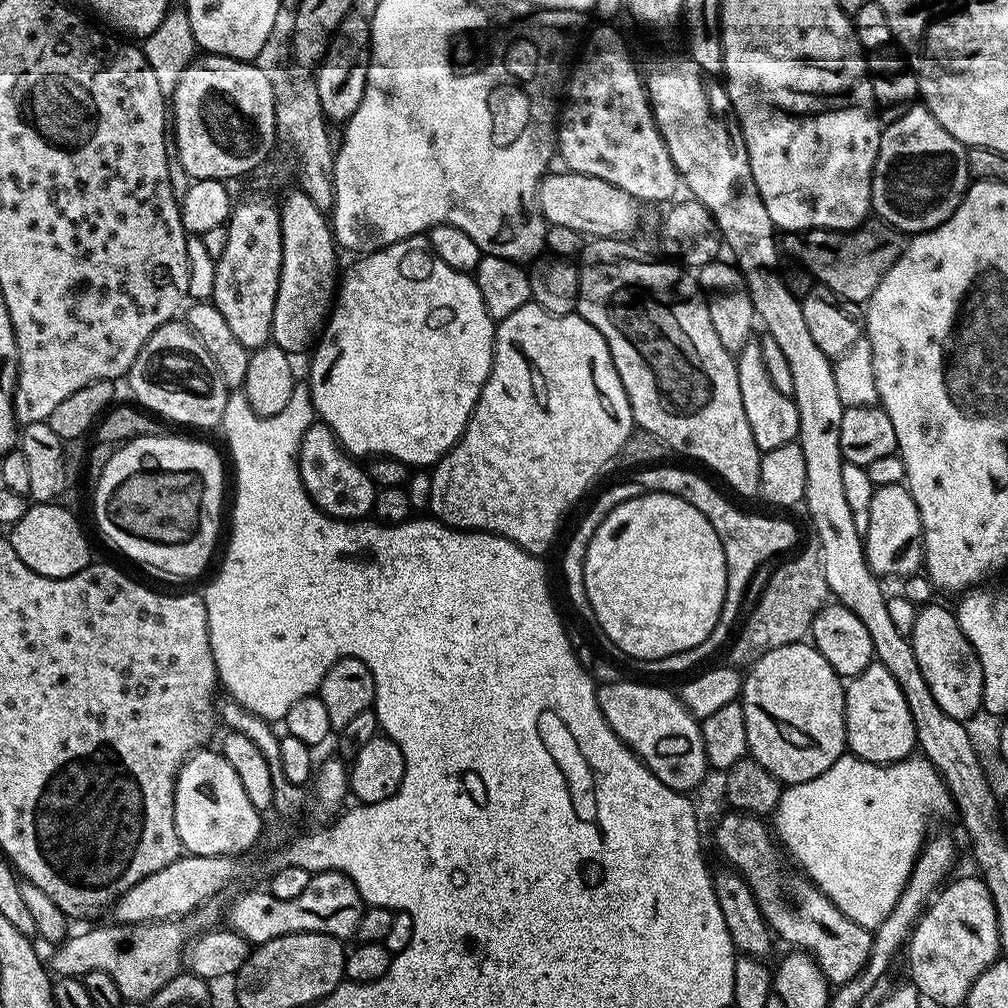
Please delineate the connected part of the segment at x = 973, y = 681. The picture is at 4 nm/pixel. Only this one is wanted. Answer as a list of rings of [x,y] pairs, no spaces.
[[[929,602],[917,611],[914,618],[914,630],[910,634],[914,654],[918,654],[918,666],[922,666],[922,674],[926,678],[926,683],[934,693],[934,699],[937,700],[938,706],[950,714],[950,718],[955,720],[971,721],[971,716],[981,711],[982,701],[984,699],[984,671],[980,665],[980,659],[976,656],[972,644],[966,638],[961,621],[948,608],[943,608],[937,602]]]

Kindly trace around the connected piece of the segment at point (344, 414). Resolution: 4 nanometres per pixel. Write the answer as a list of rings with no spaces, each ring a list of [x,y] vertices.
[[[427,235],[408,236],[376,252],[361,255],[357,260],[360,261],[345,276],[343,273],[339,281],[326,327],[311,353],[312,369],[308,372],[306,383],[312,395],[312,406],[316,409],[317,417],[330,426],[330,430],[349,456],[401,460],[413,469],[427,469],[429,466],[435,466],[460,441],[464,427],[468,425],[468,418],[476,408],[482,386],[488,380],[492,369],[492,349],[496,347],[496,324],[486,310],[486,302],[482,302],[482,294],[475,279],[469,273],[446,266],[442,258],[432,253]]]

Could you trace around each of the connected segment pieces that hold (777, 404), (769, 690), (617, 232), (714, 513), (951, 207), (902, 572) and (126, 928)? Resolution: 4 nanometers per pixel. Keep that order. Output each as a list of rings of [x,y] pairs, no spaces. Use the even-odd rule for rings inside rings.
[[[749,342],[741,352],[735,353],[735,358],[738,370],[738,390],[742,394],[742,407],[746,410],[746,422],[750,422],[750,434],[754,434],[754,442],[759,446],[761,453],[774,450],[774,446],[786,446],[793,443],[800,435],[796,401],[792,396],[782,394],[782,390],[778,390],[778,386],[770,382],[770,374],[766,374],[766,362],[762,362],[762,350],[759,343]]]
[[[801,642],[790,646],[778,646],[778,650],[770,650],[759,656],[756,663],[747,669],[746,675],[743,677],[743,688],[738,699],[738,703],[742,706],[742,714],[746,718],[746,738],[751,759],[759,762],[766,770],[770,770],[770,774],[774,774],[774,778],[784,786],[810,782],[814,778],[818,778],[818,774],[830,770],[830,766],[834,766],[836,759],[845,755],[846,752],[848,731],[844,728],[844,689],[845,685],[842,683],[840,675],[832,669],[830,662],[826,662],[826,658],[822,658],[822,654],[811,643]]]
[[[577,172],[547,173],[538,186],[536,201],[549,225],[557,224],[560,228],[581,232],[584,238],[601,240],[631,237],[631,232],[635,230],[636,223],[640,220],[642,208],[641,201],[626,194],[626,190],[618,190],[618,186],[602,182],[602,178]]]
[[[696,471],[693,476],[688,476],[686,502],[690,502],[690,506],[694,506],[694,510],[701,512],[710,522],[710,526],[714,526],[714,530],[720,535],[722,550],[726,554],[726,598],[722,602],[718,622],[714,626],[714,630],[710,630],[710,638],[706,638],[706,642],[702,642],[696,648],[667,656],[661,660],[647,661],[646,668],[652,672],[684,672],[687,668],[702,663],[707,656],[714,655],[724,643],[725,647],[737,627],[738,617],[741,615],[740,603],[744,600],[744,591],[747,590],[752,575],[771,556],[776,556],[779,552],[789,551],[788,553],[791,553],[797,547],[796,528],[790,521],[775,520],[772,516],[755,516],[752,512],[743,512],[742,509],[735,508],[699,471]],[[736,615],[738,615],[737,620]]]
[[[913,103],[901,112],[904,113],[897,120],[892,120],[889,124],[887,121],[880,133],[878,158],[872,171],[872,212],[880,215],[877,217],[883,223],[901,234],[928,232],[949,220],[968,191],[970,177],[966,148],[944,129],[942,122],[938,122],[938,118],[934,118],[934,114],[930,114],[923,103]]]
[[[904,484],[873,487],[870,498],[870,522],[862,533],[864,557],[877,577],[907,578],[921,571],[924,562],[924,531],[918,506]]]
[[[176,922],[116,924],[112,928],[96,928],[81,940],[69,935],[53,951],[57,952],[52,956],[52,964],[50,960],[51,971],[57,977],[80,978],[85,972],[100,968],[110,974],[114,982],[118,982],[118,990],[125,1001],[149,1001],[153,994],[181,971],[186,939],[178,925]]]

